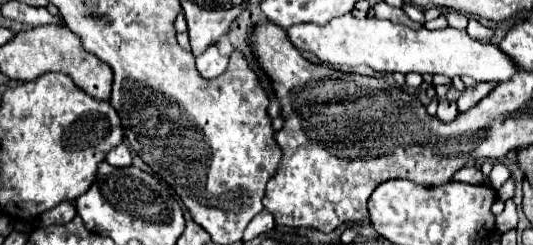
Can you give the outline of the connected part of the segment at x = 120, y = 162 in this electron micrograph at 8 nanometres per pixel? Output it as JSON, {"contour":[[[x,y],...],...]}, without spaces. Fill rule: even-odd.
{"contour":[[[125,143],[117,145],[115,149],[111,149],[107,153],[107,163],[109,165],[115,165],[115,167],[125,167],[125,165],[131,165],[131,153],[129,153],[129,147]]]}

